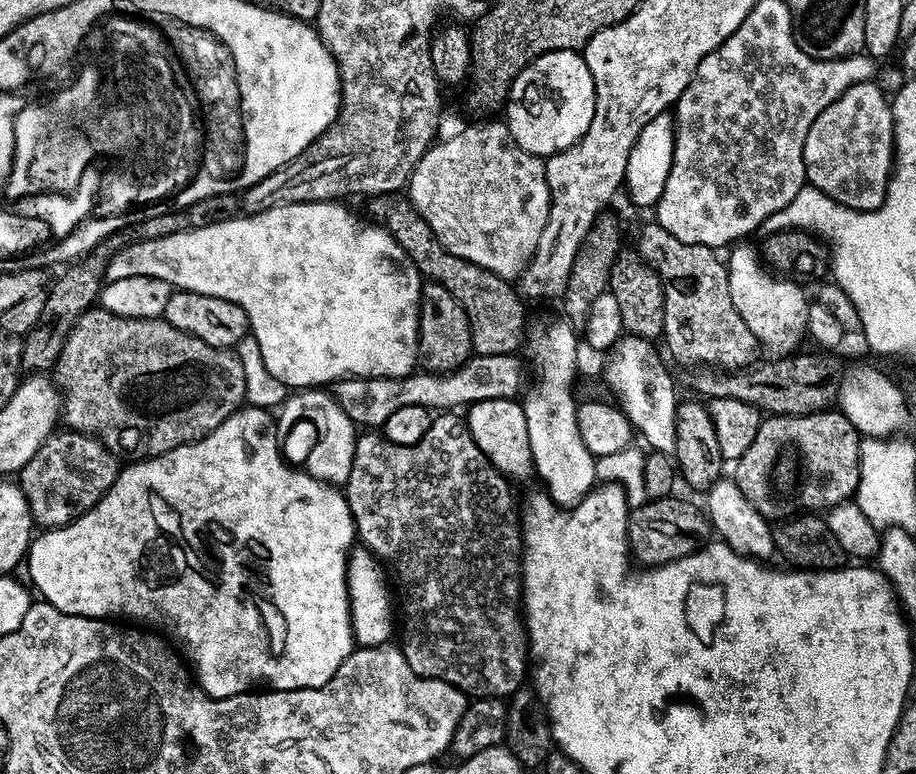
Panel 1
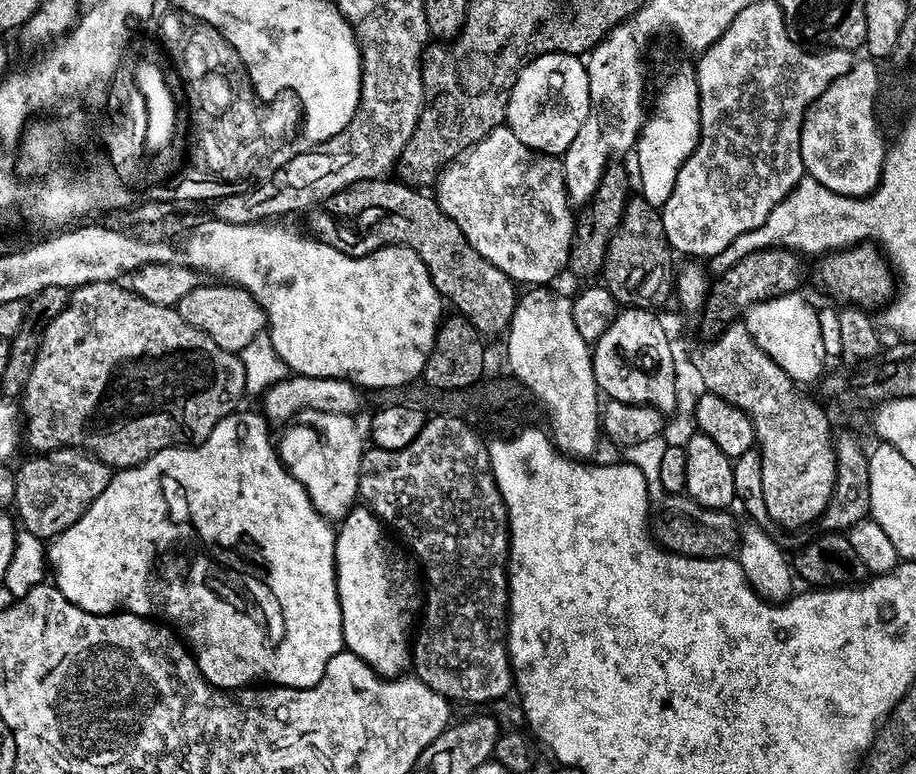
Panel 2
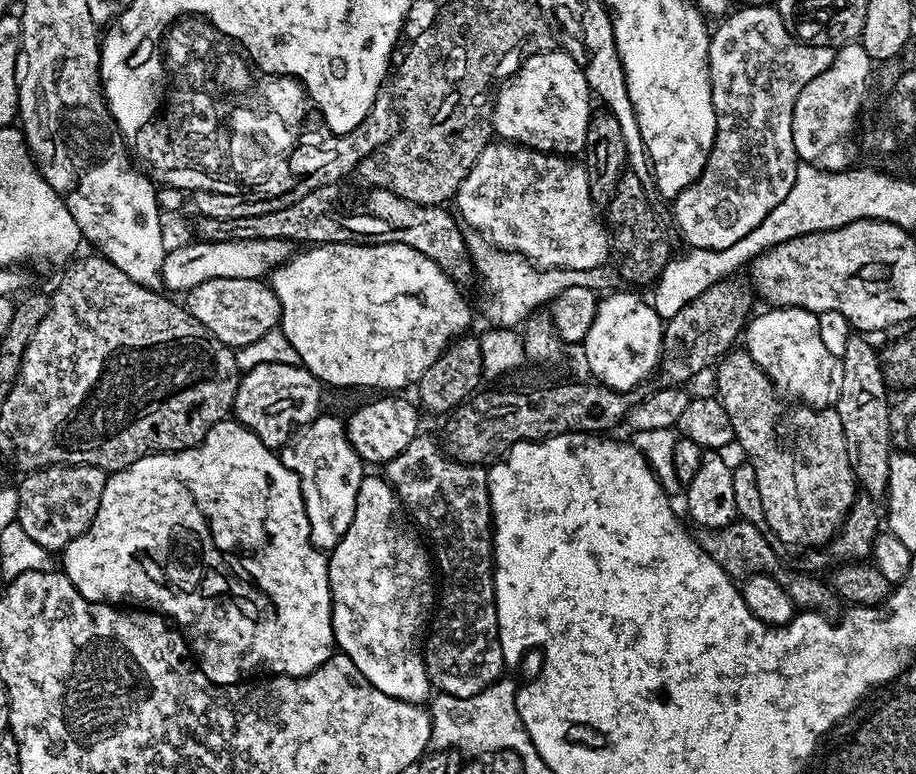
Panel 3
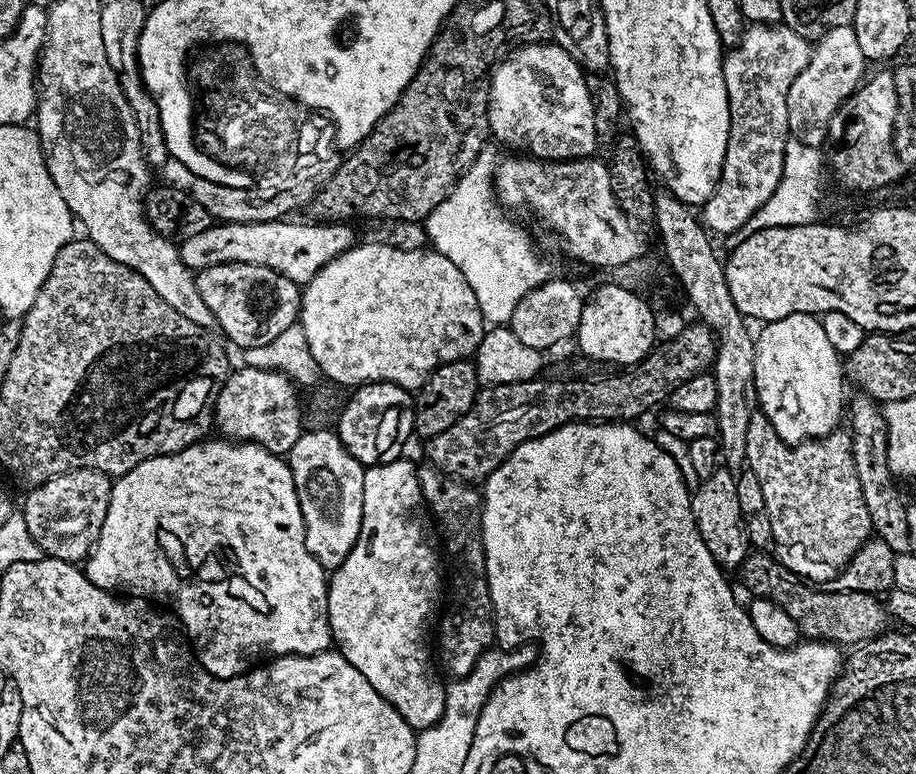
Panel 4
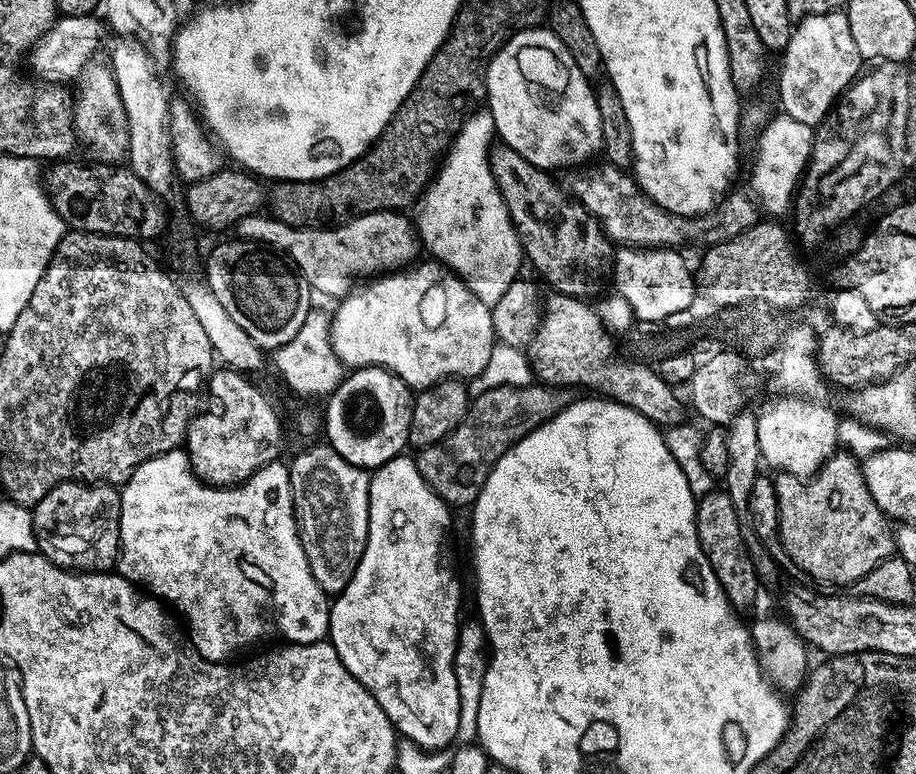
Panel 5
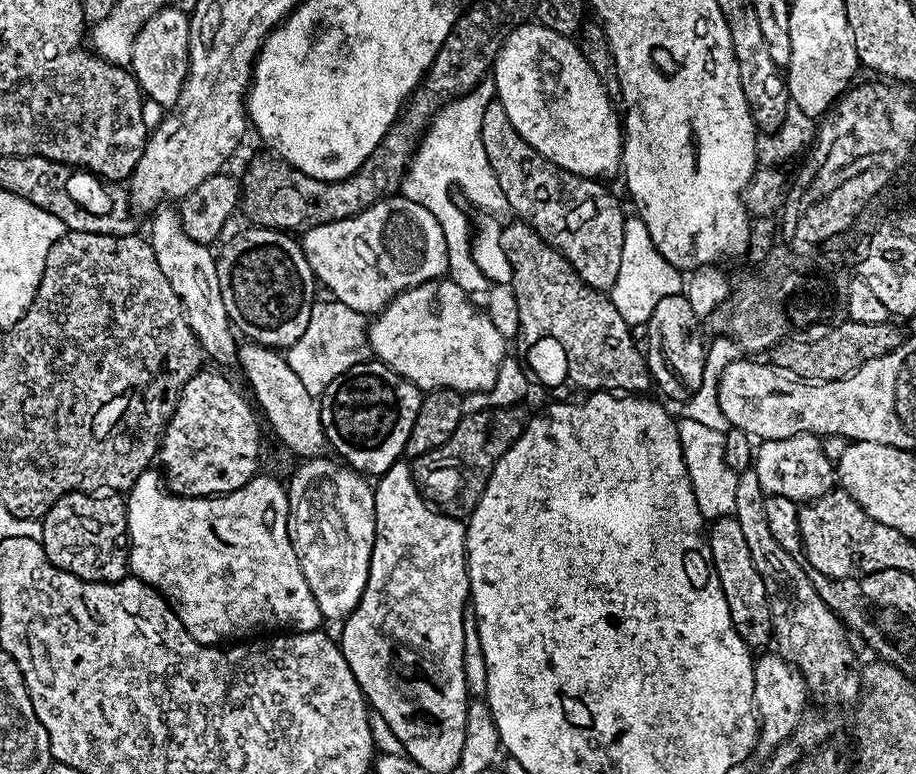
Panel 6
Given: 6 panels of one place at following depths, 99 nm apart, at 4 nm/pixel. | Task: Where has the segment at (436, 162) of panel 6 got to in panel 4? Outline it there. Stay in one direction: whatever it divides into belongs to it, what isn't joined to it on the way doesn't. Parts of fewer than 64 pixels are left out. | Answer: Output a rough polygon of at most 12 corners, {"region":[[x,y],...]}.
{"region":[[485,146],[422,224],[507,325],[550,276],[494,195]]}

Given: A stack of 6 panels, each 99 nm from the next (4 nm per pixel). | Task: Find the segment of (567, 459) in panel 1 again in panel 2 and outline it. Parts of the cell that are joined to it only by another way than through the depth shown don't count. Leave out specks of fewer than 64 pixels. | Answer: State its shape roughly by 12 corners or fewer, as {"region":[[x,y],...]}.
{"region":[[532,286],[508,364],[550,439],[592,458],[601,401],[572,300]]}

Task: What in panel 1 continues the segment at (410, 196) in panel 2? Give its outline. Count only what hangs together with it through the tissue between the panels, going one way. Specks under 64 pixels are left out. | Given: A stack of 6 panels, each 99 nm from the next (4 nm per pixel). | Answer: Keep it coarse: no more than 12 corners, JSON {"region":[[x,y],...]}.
{"region":[[403,195],[371,197],[421,277],[446,286],[475,355],[525,347],[525,301],[442,246]]}

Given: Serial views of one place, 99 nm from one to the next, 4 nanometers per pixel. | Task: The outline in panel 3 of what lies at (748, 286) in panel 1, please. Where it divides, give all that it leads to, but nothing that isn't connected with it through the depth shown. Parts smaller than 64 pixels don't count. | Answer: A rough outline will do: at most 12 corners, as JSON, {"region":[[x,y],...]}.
{"region":[[769,307],[743,347],[785,397],[829,407],[838,360],[818,315]]}

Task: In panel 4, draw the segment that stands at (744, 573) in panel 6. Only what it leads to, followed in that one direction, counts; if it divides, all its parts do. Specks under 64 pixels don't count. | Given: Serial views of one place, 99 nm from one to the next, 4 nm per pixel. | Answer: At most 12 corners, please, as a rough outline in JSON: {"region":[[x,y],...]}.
{"region":[[717,467],[691,497],[714,562],[739,569],[748,531],[736,476]]}

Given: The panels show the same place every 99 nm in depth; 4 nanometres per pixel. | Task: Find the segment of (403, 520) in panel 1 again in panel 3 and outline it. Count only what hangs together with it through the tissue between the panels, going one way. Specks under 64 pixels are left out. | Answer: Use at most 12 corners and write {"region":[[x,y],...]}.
{"region":[[418,434],[382,475],[436,543],[433,689],[505,675],[488,473]]}

